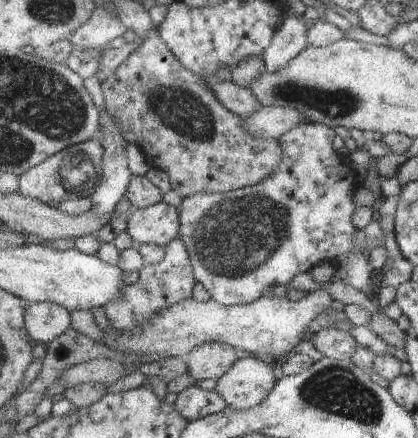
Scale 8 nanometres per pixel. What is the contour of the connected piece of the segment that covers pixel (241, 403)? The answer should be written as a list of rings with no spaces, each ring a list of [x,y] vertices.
[[[243,358],[216,382],[214,390],[235,409],[246,410],[262,404],[276,386],[274,366],[258,360]]]

